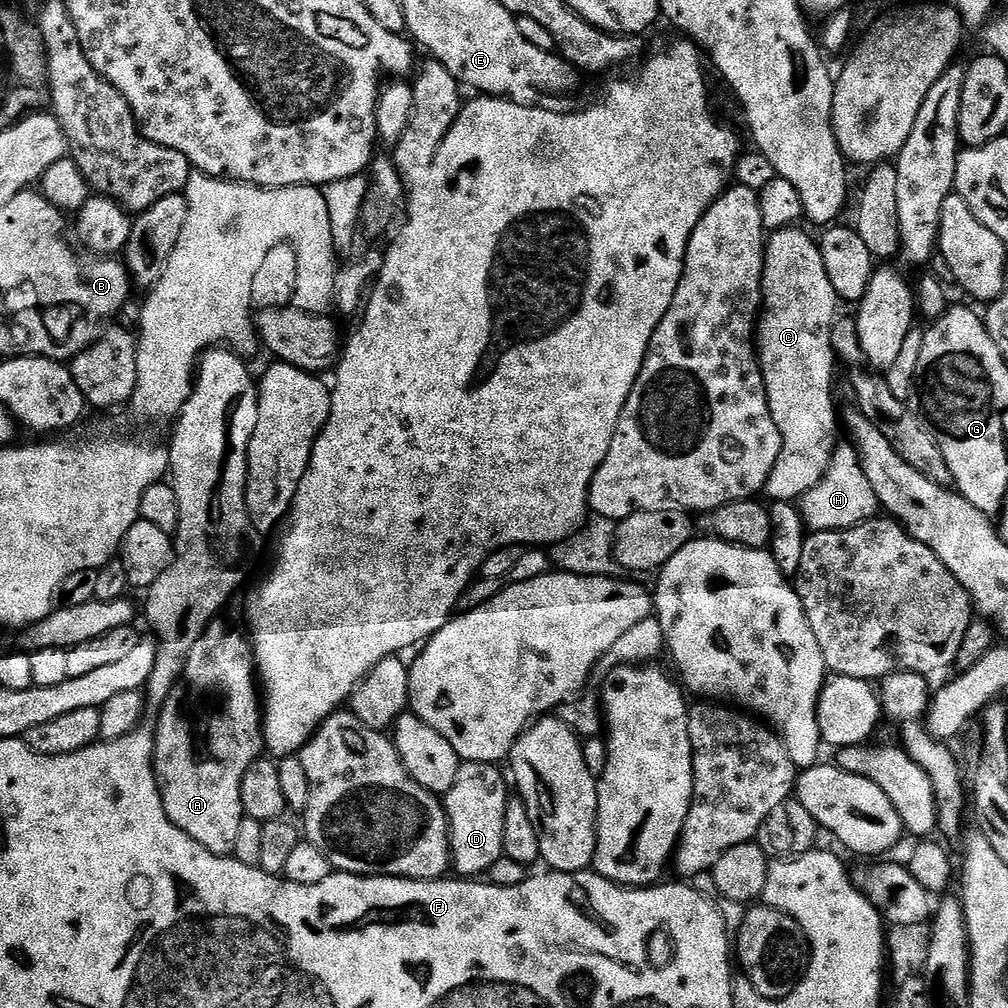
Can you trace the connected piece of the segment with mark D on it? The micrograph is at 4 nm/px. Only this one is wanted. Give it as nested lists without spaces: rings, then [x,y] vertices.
[[[461,763],[454,786],[443,793],[444,813],[448,815],[448,830],[452,838],[451,867],[460,878],[480,878],[494,862],[504,855],[502,826],[506,826],[506,806],[510,799],[510,784],[494,764]]]

